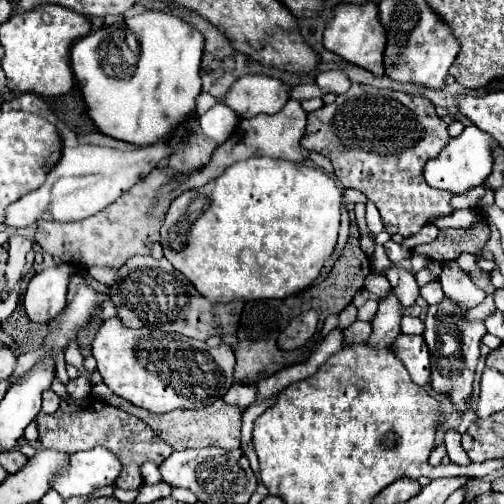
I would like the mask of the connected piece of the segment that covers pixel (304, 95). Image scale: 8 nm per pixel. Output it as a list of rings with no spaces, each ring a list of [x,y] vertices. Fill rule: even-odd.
[[[315,82],[313,84],[297,84],[291,88],[293,100],[307,100],[307,98],[315,98],[315,96],[323,96],[323,90]]]

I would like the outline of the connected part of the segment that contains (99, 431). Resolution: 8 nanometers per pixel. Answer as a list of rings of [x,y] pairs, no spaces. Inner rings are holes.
[[[61,398],[61,406],[55,414],[37,414],[37,428],[39,428],[39,442],[43,444],[43,448],[51,448],[57,452],[79,452],[85,448],[93,448],[93,446],[103,446],[107,450],[111,450],[123,470],[119,474],[119,478],[115,480],[115,486],[125,488],[125,490],[139,490],[141,488],[141,464],[145,460],[157,460],[157,464],[161,464],[163,460],[167,460],[173,452],[171,446],[167,446],[143,420],[115,408],[109,406],[103,400],[95,398],[83,398],[83,400],[75,400],[75,398]]]

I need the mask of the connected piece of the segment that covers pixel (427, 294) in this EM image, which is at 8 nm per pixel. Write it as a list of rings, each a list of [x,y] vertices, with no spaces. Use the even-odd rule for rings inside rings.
[[[429,282],[427,286],[421,288],[421,296],[429,302],[429,304],[439,304],[443,300],[443,290],[439,282]]]

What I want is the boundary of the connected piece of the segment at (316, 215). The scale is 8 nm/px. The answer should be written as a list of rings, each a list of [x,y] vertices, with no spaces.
[[[247,158],[229,166],[209,184],[177,196],[161,226],[161,246],[165,258],[179,270],[207,300],[229,304],[235,300],[287,298],[307,288],[321,272],[325,260],[337,244],[343,196],[321,168],[273,160]]]

